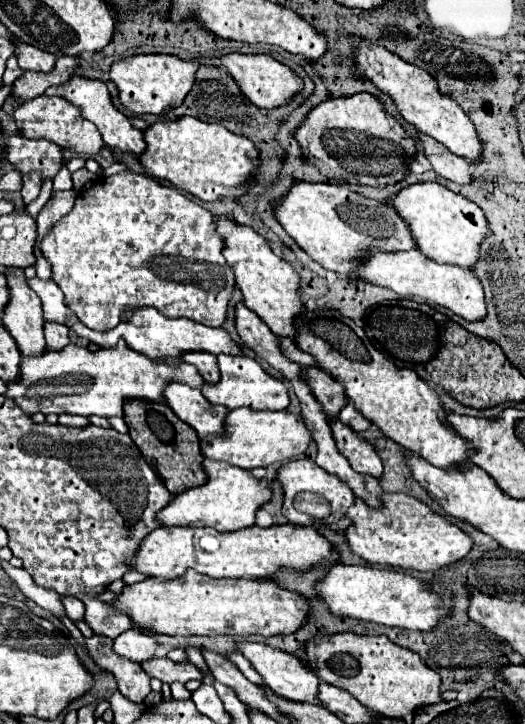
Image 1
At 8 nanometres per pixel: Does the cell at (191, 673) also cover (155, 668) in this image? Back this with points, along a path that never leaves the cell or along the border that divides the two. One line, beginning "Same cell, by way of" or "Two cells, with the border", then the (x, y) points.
Same cell, by way of (172, 673)

